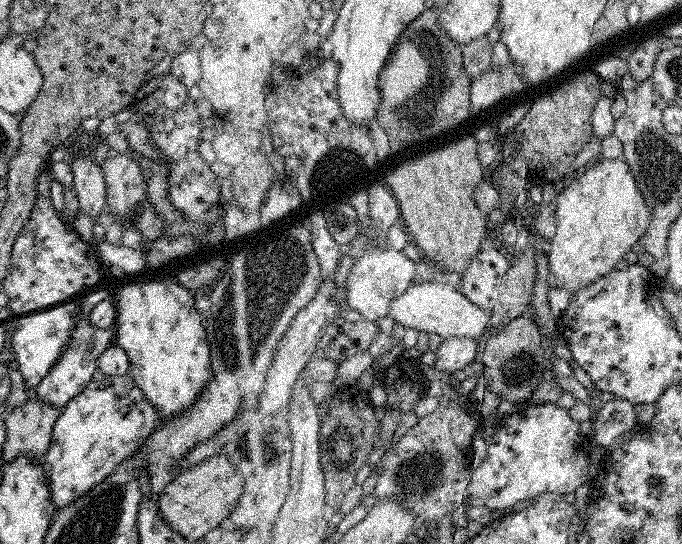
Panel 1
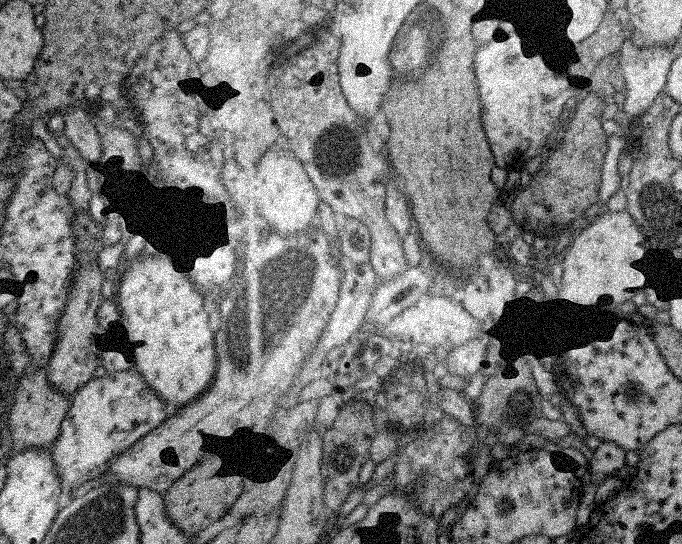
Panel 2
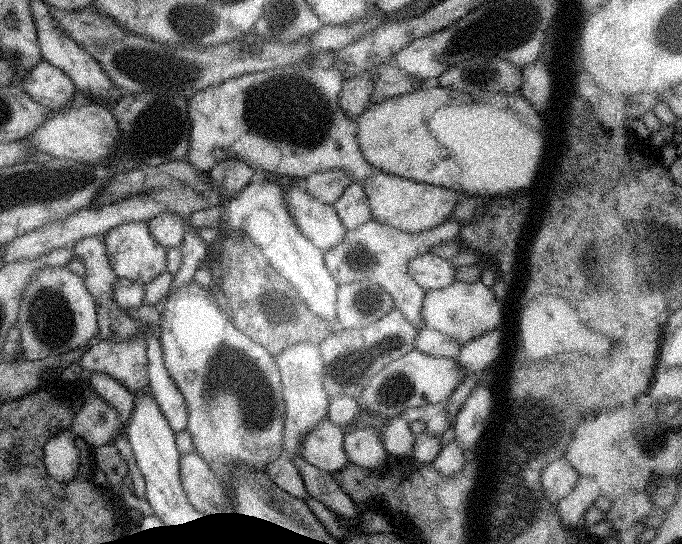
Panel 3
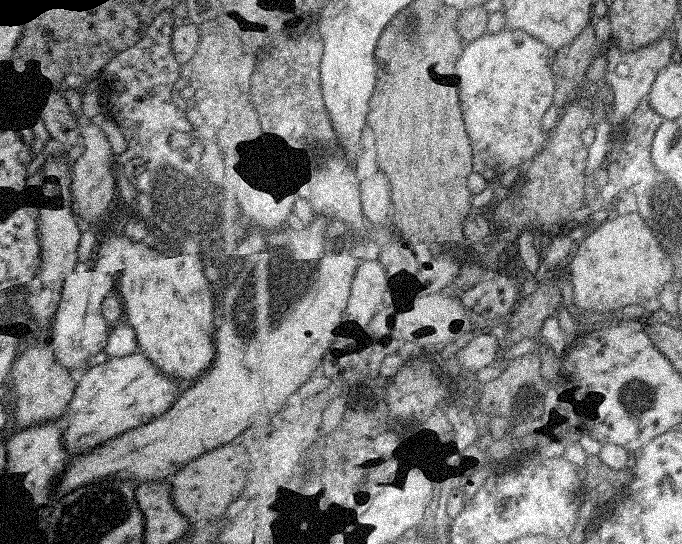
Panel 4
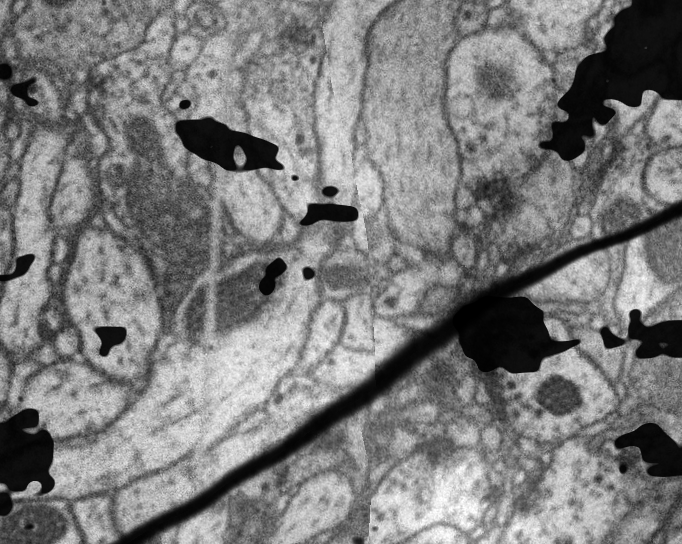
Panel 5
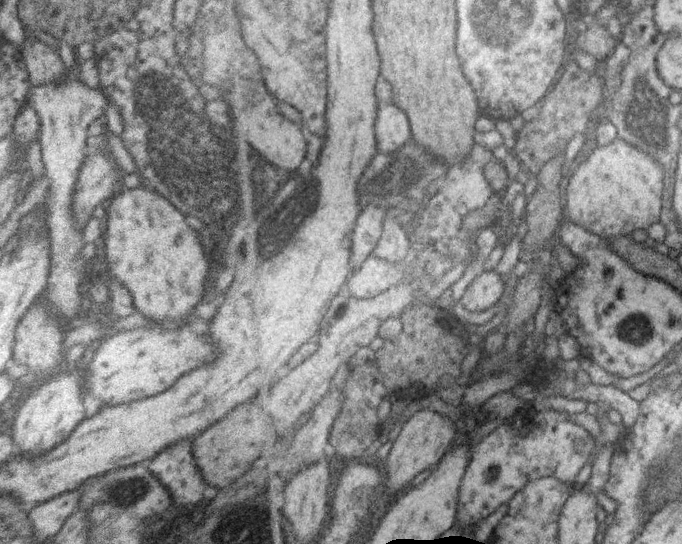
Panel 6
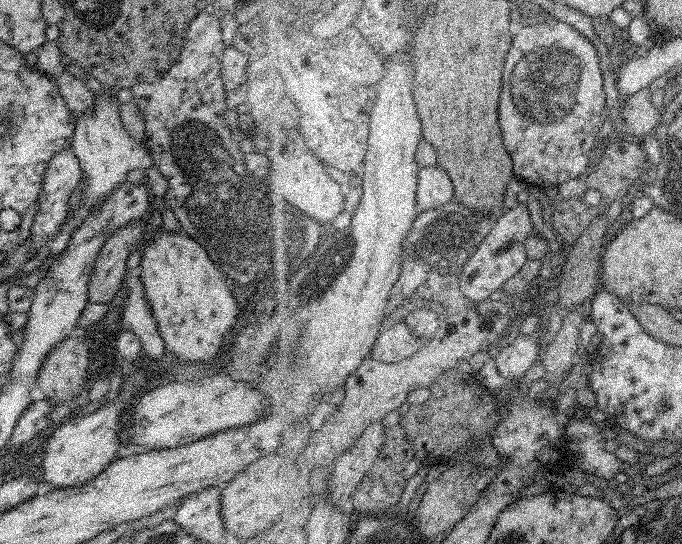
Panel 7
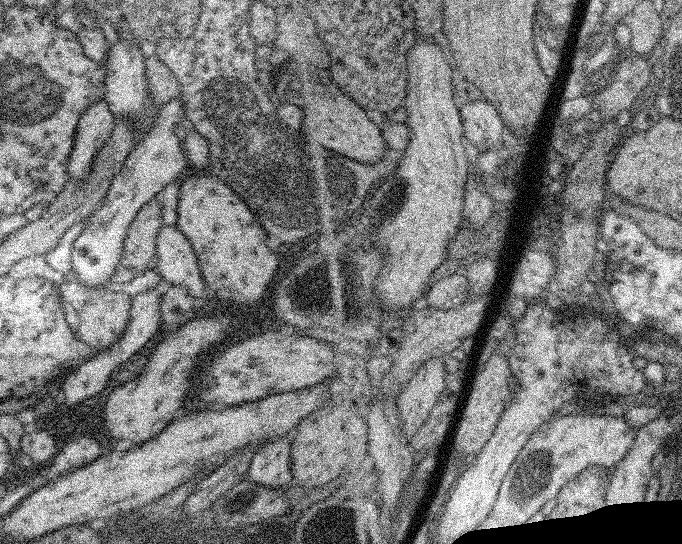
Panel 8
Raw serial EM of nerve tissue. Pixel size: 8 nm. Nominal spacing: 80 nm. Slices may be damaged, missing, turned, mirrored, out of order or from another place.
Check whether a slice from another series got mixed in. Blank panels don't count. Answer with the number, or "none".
3

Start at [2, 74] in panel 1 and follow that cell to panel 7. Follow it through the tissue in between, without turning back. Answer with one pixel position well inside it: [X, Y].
[18, 15]

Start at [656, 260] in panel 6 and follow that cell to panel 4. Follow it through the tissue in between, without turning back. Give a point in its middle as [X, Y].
[673, 342]

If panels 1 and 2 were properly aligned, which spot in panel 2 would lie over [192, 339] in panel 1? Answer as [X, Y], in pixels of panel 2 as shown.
[204, 352]

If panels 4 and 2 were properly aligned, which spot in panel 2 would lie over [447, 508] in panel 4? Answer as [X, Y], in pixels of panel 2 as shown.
[446, 508]

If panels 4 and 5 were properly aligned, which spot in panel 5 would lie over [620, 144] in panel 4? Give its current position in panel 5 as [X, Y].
[612, 170]

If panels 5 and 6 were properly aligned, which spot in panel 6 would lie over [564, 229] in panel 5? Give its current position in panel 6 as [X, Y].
[591, 138]

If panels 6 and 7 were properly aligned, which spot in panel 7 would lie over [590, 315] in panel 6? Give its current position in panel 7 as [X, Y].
[617, 390]

